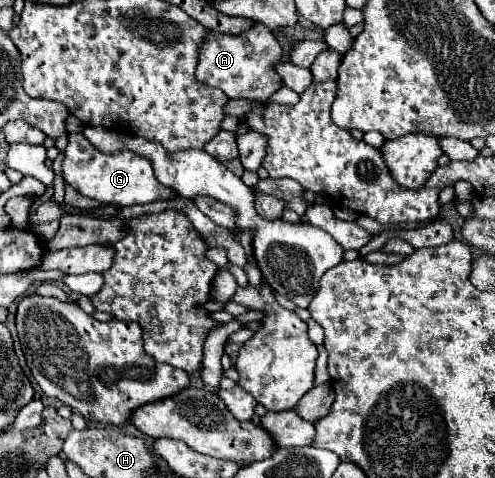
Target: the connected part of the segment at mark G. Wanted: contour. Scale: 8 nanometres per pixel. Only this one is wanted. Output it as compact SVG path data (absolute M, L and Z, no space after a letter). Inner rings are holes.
M83 133L69 135L69 145L65 149L63 159L63 177L67 185L75 187L81 195L91 197L101 203L113 203L113 205L137 205L137 203L151 203L157 199L167 199L169 195L175 195L169 187L163 187L155 175L153 167L147 159L143 159L137 153L117 153L117 155L105 155L99 153L85 137Z

